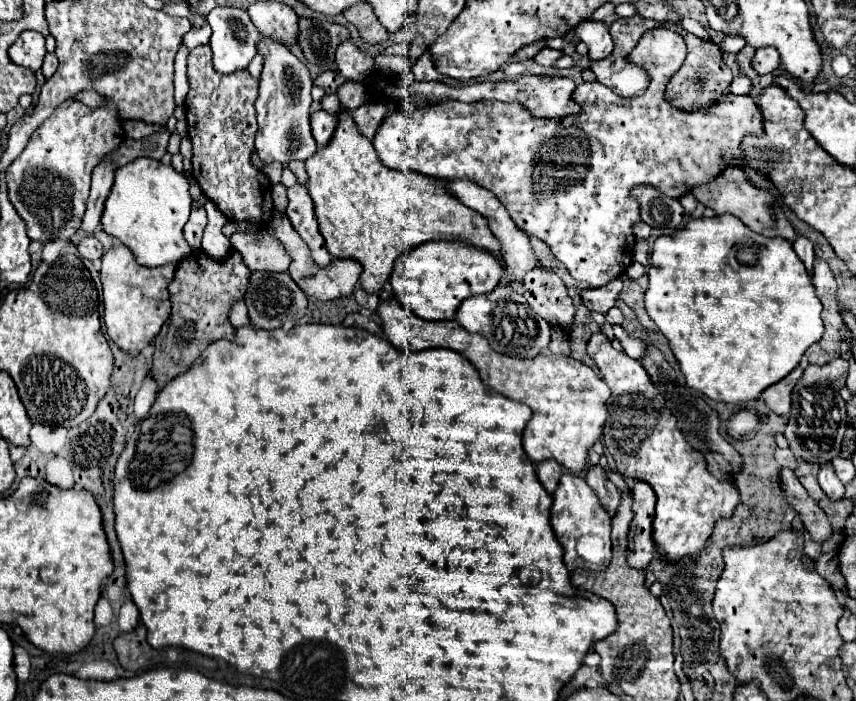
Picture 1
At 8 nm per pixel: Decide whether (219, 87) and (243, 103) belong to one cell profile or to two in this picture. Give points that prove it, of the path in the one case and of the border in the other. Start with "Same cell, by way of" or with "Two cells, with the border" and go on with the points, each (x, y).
Same cell, by way of (233, 93)

